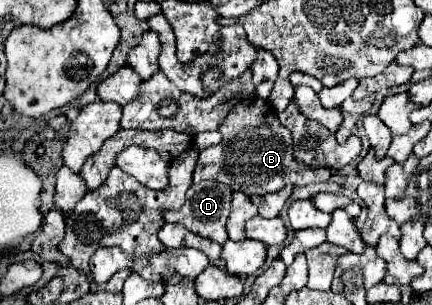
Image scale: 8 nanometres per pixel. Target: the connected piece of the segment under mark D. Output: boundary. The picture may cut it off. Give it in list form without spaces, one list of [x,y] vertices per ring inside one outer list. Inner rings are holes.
[[[205,180],[193,184],[187,190],[187,198],[181,210],[165,214],[167,222],[183,224],[187,230],[201,234],[217,244],[227,240],[225,222],[231,210],[231,190],[225,184]]]

